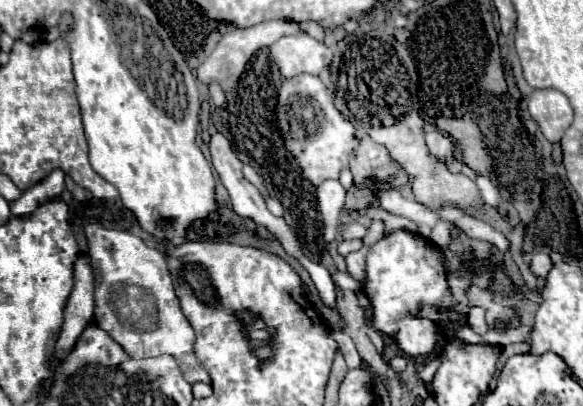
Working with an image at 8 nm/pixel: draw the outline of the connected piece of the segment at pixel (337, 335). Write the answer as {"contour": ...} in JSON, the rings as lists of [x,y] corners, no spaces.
{"contour":[[[334,330],[332,332],[334,340],[338,340],[338,346],[340,346],[340,352],[348,364],[348,368],[358,368],[360,366],[360,356],[356,352],[356,346],[352,342],[352,338],[348,334],[344,334],[342,330]]]}

